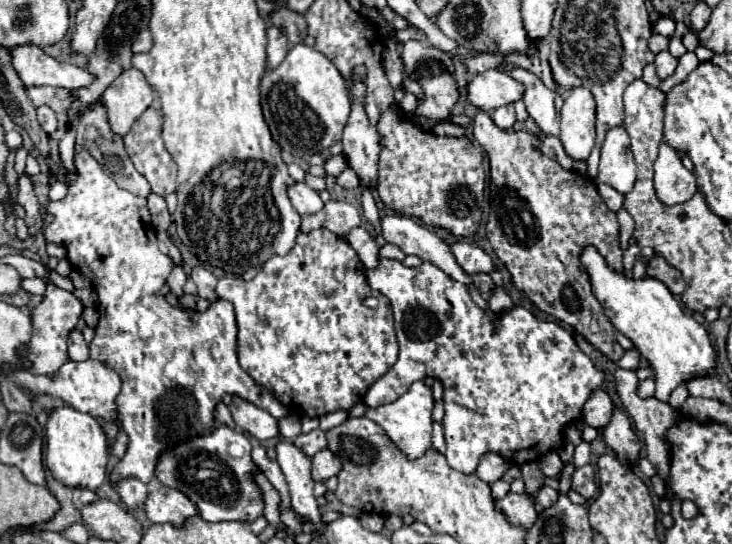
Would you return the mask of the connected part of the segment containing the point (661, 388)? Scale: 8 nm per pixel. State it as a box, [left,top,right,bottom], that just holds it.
[580,245,716,401]

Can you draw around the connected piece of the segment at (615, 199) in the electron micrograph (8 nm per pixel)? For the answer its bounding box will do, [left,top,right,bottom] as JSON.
[598,183,622,211]

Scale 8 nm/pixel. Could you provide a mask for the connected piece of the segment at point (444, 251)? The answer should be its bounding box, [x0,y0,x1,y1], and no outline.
[382,215,472,285]

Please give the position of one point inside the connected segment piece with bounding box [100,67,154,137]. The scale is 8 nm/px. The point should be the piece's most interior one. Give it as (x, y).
(127, 96)

